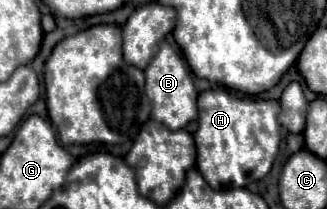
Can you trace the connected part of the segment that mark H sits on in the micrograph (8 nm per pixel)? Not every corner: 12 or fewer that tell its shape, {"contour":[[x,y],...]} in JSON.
{"contour":[[199,94],[197,170],[211,188],[261,180],[277,100]]}

